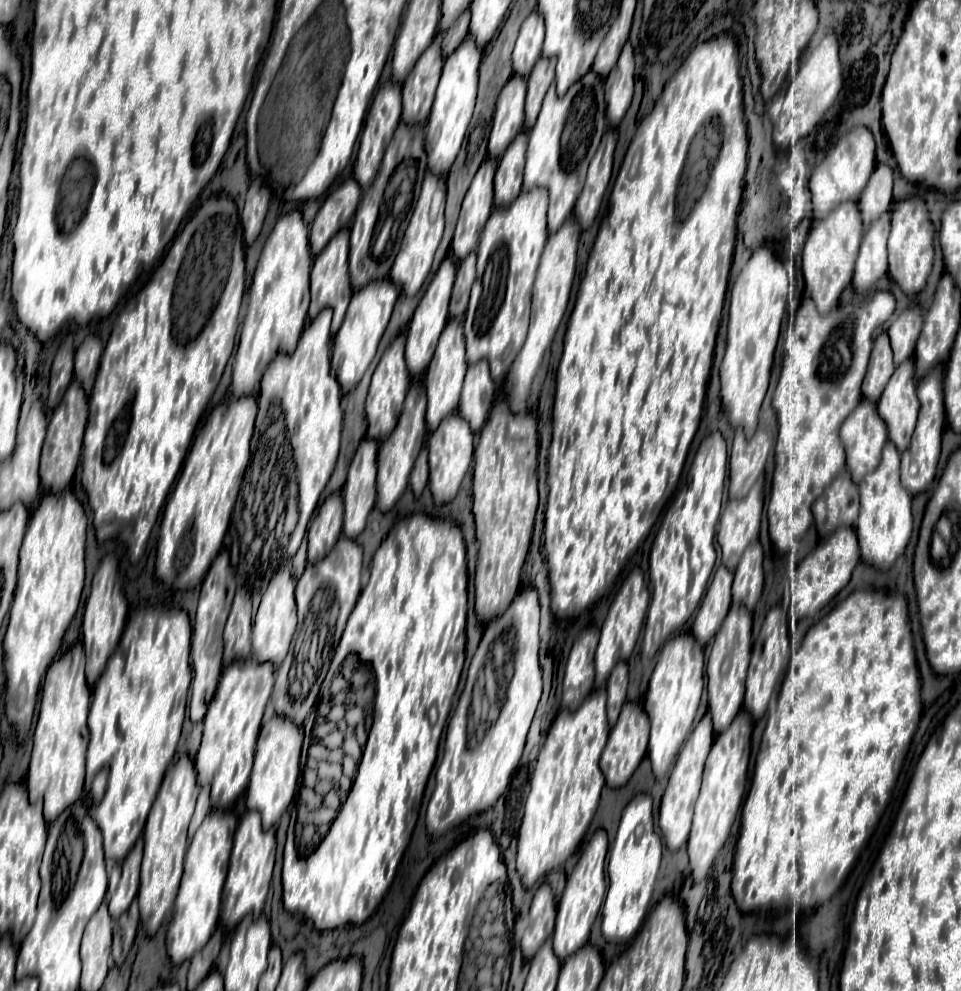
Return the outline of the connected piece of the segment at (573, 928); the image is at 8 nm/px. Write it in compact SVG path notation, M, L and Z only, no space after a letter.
M596 830L586 846L580 852L580 858L574 866L574 870L568 874L566 888L562 892L562 898L558 902L558 916L556 916L556 928L554 928L554 954L560 960L566 960L570 954L574 954L578 948L582 948L588 942L590 928L596 920L596 914L602 906L604 894L606 894L606 882L604 882L604 858L608 850L608 840L604 830Z

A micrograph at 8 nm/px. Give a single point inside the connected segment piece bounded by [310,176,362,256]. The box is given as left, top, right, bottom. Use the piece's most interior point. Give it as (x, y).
(339, 206)

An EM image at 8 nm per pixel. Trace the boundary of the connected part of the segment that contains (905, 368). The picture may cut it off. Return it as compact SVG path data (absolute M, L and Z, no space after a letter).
M908 358L908 362L896 366L878 402L878 412L888 426L888 438L898 446L898 450L904 450L908 446L920 410L914 376L916 366L914 360Z

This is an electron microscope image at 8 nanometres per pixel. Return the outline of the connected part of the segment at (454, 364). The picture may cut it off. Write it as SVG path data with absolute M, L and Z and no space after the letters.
M450 318L448 326L444 326L444 334L440 334L436 354L432 356L432 366L428 366L424 374L424 388L426 388L426 400L428 400L428 412L426 412L428 430L434 430L442 422L442 418L446 418L450 412L458 408L464 372L466 372L466 356L464 356L462 318Z

